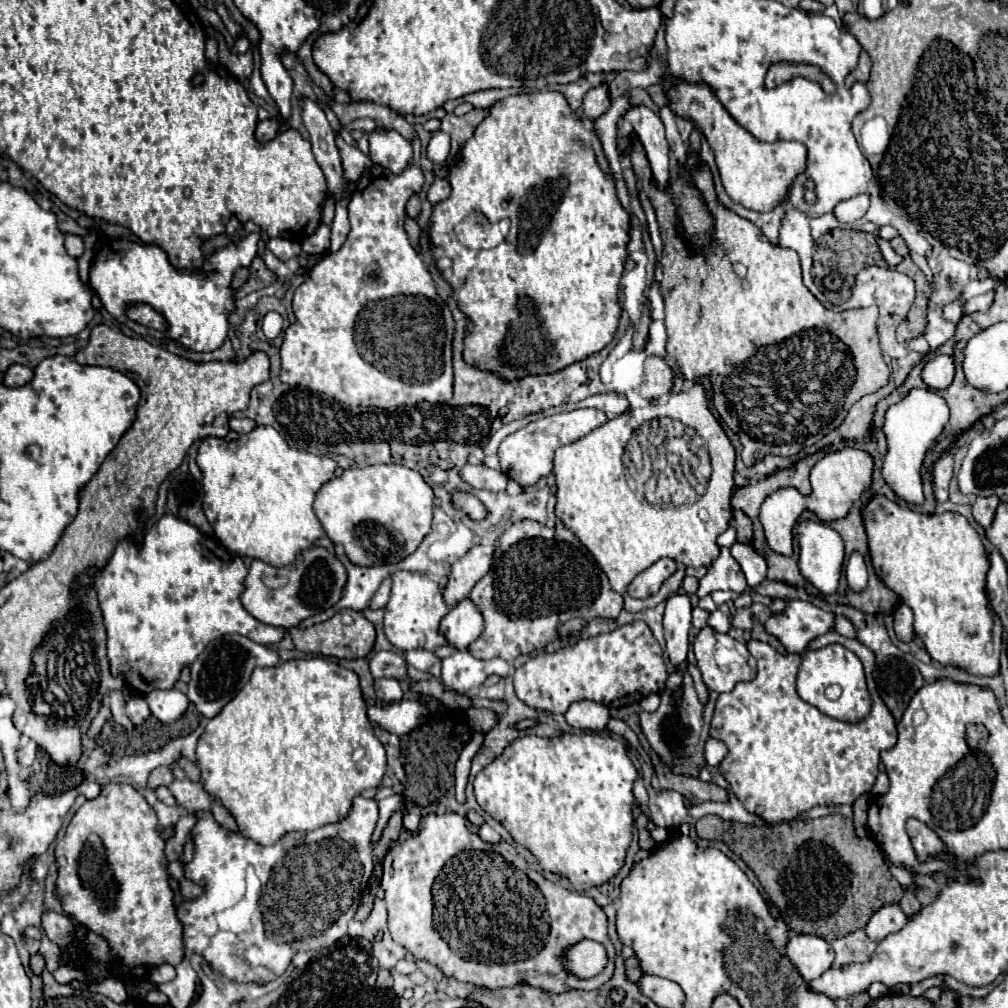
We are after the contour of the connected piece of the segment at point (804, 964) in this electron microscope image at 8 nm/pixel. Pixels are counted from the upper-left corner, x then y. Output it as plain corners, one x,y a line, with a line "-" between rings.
790,932
786,952
806,982
822,976
822,972
826,972
834,962
834,950
830,948
830,942
822,940
820,936

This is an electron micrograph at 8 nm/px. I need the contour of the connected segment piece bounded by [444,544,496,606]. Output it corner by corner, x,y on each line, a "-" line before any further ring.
478,544
470,548
458,562
452,564
452,572
448,576
448,584
444,588
444,600
448,606
454,606
462,598
466,598
474,584
486,576
492,564
492,554
496,550
496,544

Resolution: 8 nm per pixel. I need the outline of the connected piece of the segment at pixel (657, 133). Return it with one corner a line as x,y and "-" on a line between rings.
640,104
630,106
624,114
624,120
632,124
638,140
642,142
658,186
666,188
670,180
670,162
668,162
668,142
664,138
664,124
660,116
654,110

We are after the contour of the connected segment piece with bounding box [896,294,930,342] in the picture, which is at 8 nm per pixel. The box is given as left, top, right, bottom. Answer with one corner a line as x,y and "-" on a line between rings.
916,294
912,310
908,312
904,322
896,330
898,342
908,342
924,334
926,324
928,324
928,296
930,294

